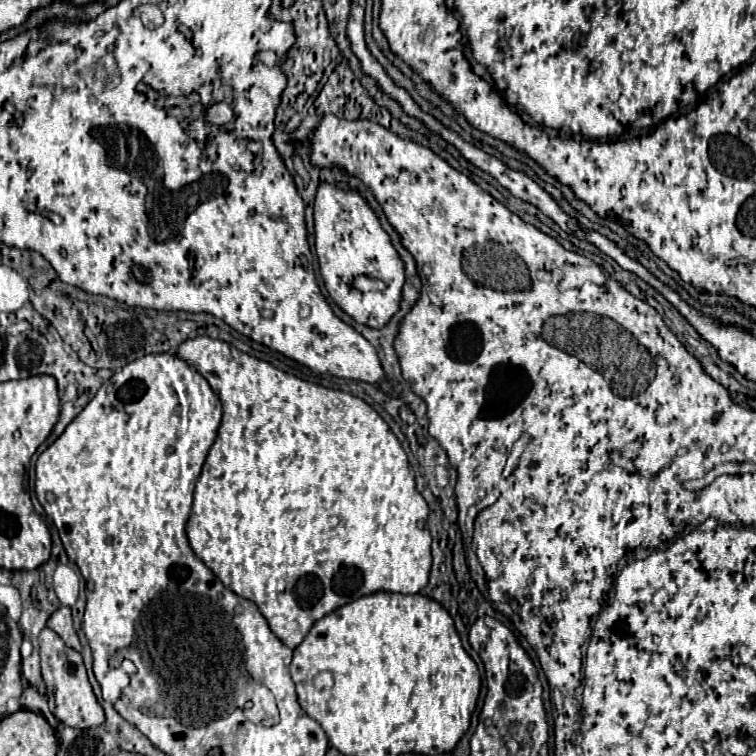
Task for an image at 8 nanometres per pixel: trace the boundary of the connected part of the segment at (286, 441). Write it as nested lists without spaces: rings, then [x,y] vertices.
[[[196,337],[188,339],[178,347],[178,355],[196,367],[196,371],[210,383],[214,393],[220,397],[224,405],[222,425],[218,429],[218,437],[210,447],[208,459],[202,467],[202,473],[196,481],[194,491],[194,505],[186,525],[186,533],[190,539],[190,547],[194,553],[204,561],[204,565],[236,595],[254,601],[260,613],[266,617],[272,633],[290,649],[296,649],[312,625],[320,621],[324,615],[344,607],[364,595],[372,595],[378,591],[384,593],[402,593],[402,595],[416,595],[428,585],[428,575],[432,565],[431,543],[432,537],[426,525],[428,519],[428,505],[424,497],[416,491],[414,475],[408,465],[408,457],[396,439],[396,435],[388,429],[386,421],[362,399],[344,393],[326,389],[322,385],[314,385],[310,381],[302,381],[294,375],[288,375],[266,361],[250,357],[236,347],[210,337]]]

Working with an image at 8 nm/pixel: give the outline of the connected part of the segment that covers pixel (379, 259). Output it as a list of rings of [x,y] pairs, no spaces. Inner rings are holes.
[[[320,183],[314,199],[314,229],[320,273],[334,303],[348,313],[356,323],[372,329],[382,329],[400,311],[404,287],[404,261],[396,253],[390,235],[382,229],[368,201],[348,187],[336,183]],[[354,275],[372,275],[386,283],[384,291],[360,293],[352,287]]]

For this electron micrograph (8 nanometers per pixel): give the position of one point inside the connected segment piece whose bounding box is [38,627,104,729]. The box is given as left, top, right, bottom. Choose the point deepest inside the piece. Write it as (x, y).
(75, 704)

